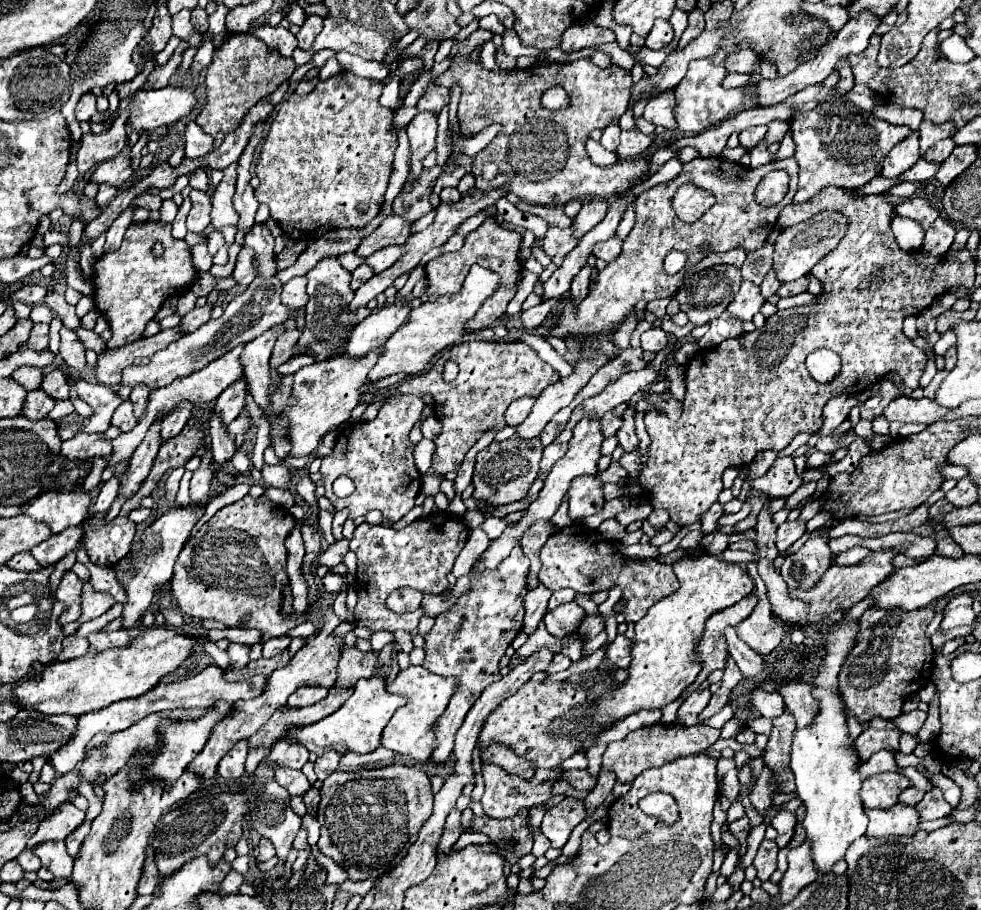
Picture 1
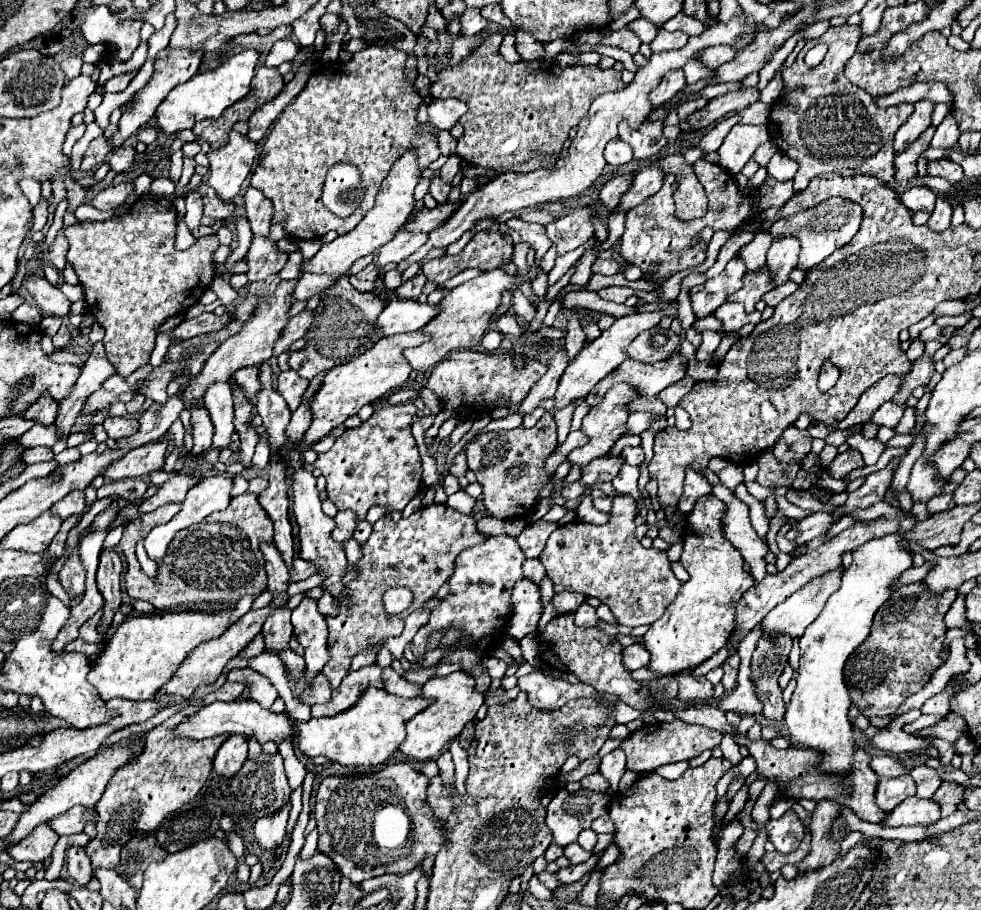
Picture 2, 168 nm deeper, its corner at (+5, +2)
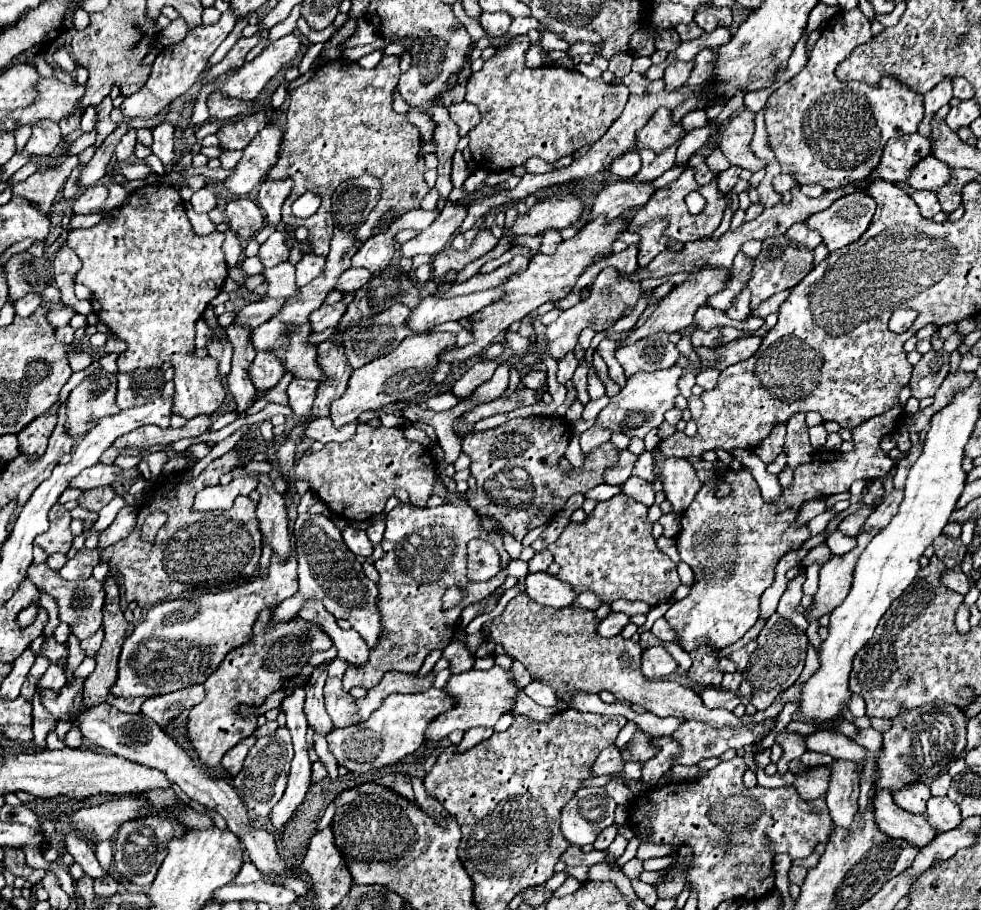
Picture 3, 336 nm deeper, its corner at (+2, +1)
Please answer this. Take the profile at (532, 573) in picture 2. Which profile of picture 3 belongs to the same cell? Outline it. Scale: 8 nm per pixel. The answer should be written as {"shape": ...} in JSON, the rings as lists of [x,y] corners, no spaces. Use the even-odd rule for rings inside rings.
{"shape":[[[543,549],[539,553],[535,553],[535,557],[529,561],[529,571],[531,573],[537,573],[537,571],[547,571],[547,567],[553,563],[553,555]]]}

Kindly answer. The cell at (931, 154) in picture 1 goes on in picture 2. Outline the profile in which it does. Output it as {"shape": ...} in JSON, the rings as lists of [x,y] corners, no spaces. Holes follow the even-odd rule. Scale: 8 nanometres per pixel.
{"shape":[[[948,116],[948,118],[944,118],[942,124],[936,128],[930,146],[932,146],[932,148],[952,148],[952,146],[956,144],[958,136],[960,136],[960,130],[958,130],[954,118]]]}

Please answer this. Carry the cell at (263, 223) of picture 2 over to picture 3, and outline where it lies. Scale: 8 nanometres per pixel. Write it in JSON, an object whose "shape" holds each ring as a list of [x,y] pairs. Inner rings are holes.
{"shape":[[[265,179],[261,183],[261,187],[259,187],[259,207],[263,209],[267,223],[277,225],[281,221],[281,205],[285,203],[291,189],[293,189],[291,179],[281,179],[281,181]]]}

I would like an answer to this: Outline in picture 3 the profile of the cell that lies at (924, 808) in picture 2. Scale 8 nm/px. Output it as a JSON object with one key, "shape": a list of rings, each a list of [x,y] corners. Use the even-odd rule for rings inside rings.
{"shape":[[[931,797],[929,799],[929,803],[927,803],[927,819],[941,833],[959,827],[961,821],[963,821],[959,805],[953,803],[947,797]]]}

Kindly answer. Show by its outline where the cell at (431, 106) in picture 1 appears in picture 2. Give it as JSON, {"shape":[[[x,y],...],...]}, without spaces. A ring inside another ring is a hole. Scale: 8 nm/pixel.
{"shape":[[[432,98],[432,102],[428,104],[428,118],[432,126],[450,130],[466,110],[466,104],[456,98]]]}

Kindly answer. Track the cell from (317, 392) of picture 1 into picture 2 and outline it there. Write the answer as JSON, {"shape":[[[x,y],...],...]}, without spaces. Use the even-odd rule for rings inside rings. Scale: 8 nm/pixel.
{"shape":[[[422,332],[388,336],[388,338],[378,340],[372,348],[368,348],[358,358],[354,358],[354,360],[350,360],[346,364],[334,366],[332,370],[324,372],[324,380],[320,384],[320,390],[308,402],[308,408],[312,412],[312,424],[304,432],[302,442],[306,446],[316,444],[324,436],[328,436],[332,428],[340,426],[348,416],[356,414],[364,404],[370,404],[372,400],[378,400],[378,398],[386,396],[390,390],[404,386],[408,382],[408,376],[410,376],[412,368],[404,360],[402,350],[408,348],[408,346],[420,346],[426,340],[428,340],[428,336],[422,334]]]}

